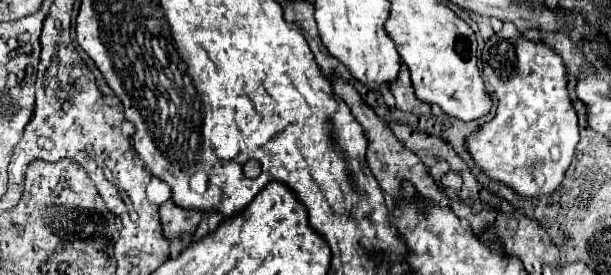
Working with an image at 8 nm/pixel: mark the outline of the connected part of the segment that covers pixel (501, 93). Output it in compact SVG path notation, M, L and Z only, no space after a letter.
M504 23L502 31L484 45L482 75L490 75L498 109L492 121L466 135L464 145L470 157L490 181L510 187L520 197L552 195L562 185L580 139L560 55L544 43L524 39L512 23Z

